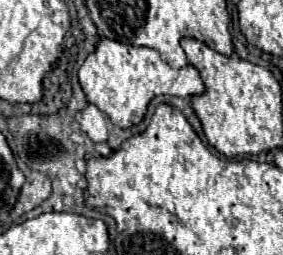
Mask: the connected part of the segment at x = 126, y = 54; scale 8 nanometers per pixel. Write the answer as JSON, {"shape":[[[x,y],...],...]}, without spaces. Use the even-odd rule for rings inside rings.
{"shape":[[[105,37],[97,43],[95,53],[91,53],[79,69],[79,83],[87,95],[87,101],[95,103],[95,107],[99,107],[113,121],[113,125],[121,129],[139,125],[147,115],[149,103],[157,95],[177,95],[187,99],[205,93],[205,83],[193,65],[173,69],[155,49],[123,45]]]}

